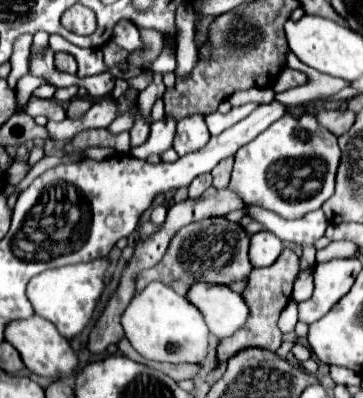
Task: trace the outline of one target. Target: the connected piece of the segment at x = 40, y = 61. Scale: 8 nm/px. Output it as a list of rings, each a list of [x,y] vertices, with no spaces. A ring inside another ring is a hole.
[[[49,48],[43,56],[35,56],[31,54],[31,62],[29,62],[29,72],[47,80],[49,84],[53,84],[55,88],[65,88],[65,86],[71,86],[71,84],[79,84],[83,86],[85,82],[77,76],[71,76],[71,74],[63,74],[55,68],[53,64],[53,50]]]

